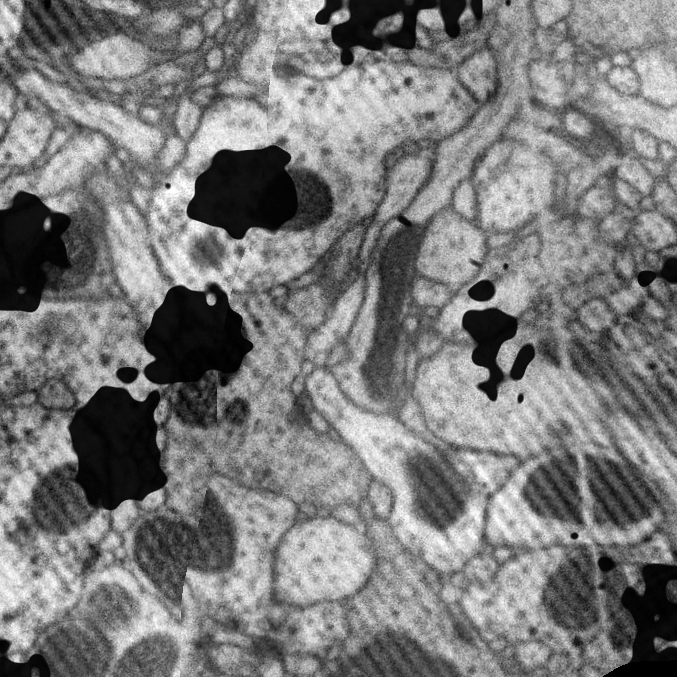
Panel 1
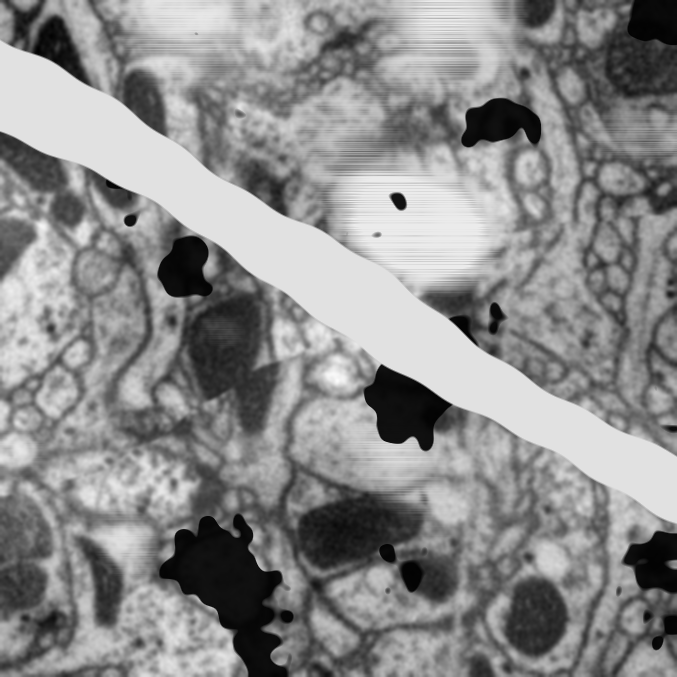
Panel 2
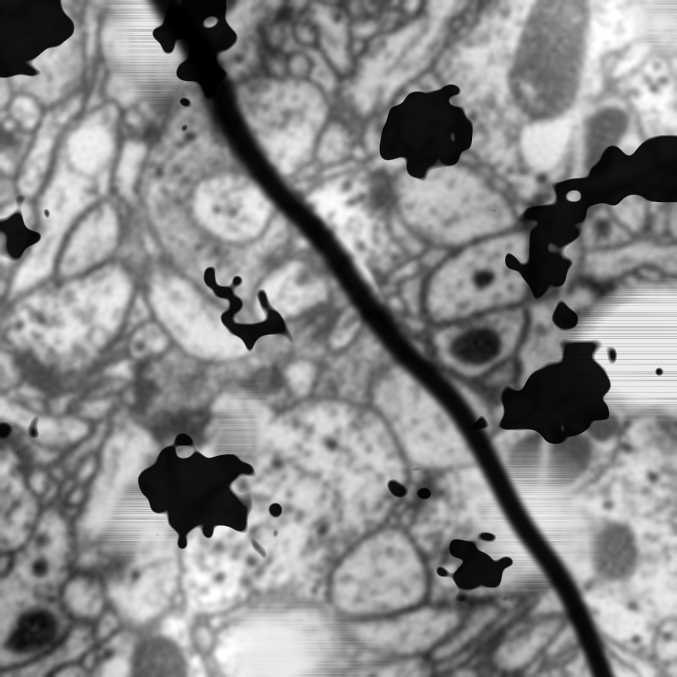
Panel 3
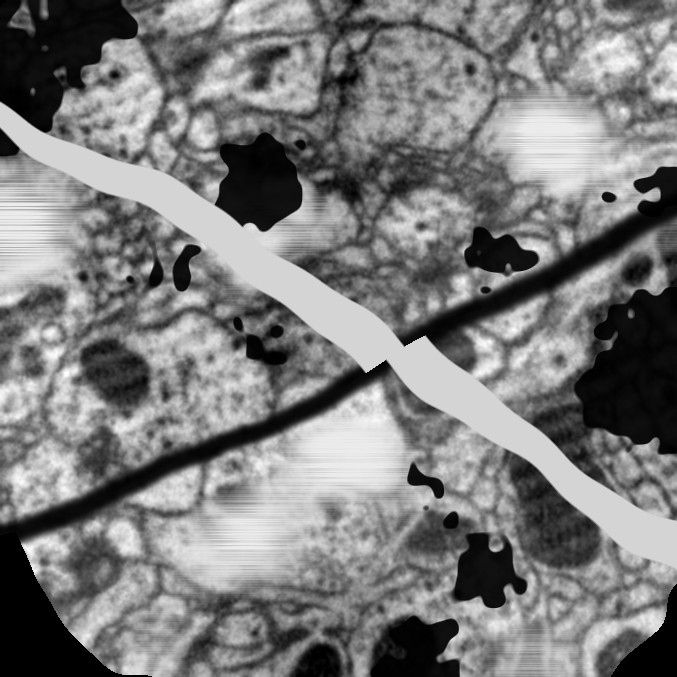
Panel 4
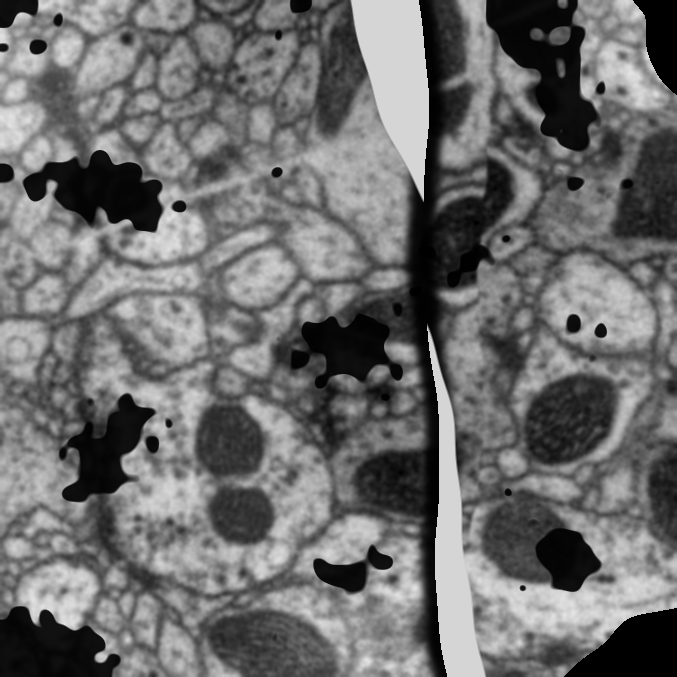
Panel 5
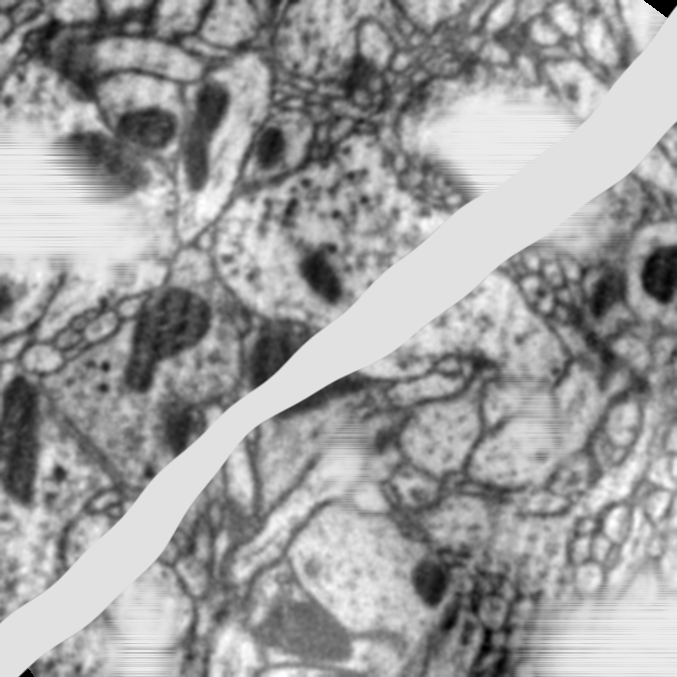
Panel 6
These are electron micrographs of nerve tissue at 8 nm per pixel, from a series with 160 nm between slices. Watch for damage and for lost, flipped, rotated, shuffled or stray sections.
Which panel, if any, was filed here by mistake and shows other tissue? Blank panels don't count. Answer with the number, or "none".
none

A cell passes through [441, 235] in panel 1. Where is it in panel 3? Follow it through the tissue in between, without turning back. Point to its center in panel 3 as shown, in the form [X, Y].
[445, 203]

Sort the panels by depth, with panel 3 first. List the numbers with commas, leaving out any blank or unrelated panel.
3, 4, 2, 6, 1, 5

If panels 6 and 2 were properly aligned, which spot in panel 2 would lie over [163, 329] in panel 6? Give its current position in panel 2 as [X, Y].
[106, 367]

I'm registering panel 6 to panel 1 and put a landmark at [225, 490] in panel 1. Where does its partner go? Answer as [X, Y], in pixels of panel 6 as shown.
[68, 432]

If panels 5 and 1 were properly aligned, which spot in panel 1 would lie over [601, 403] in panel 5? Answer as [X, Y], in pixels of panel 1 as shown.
[201, 555]

